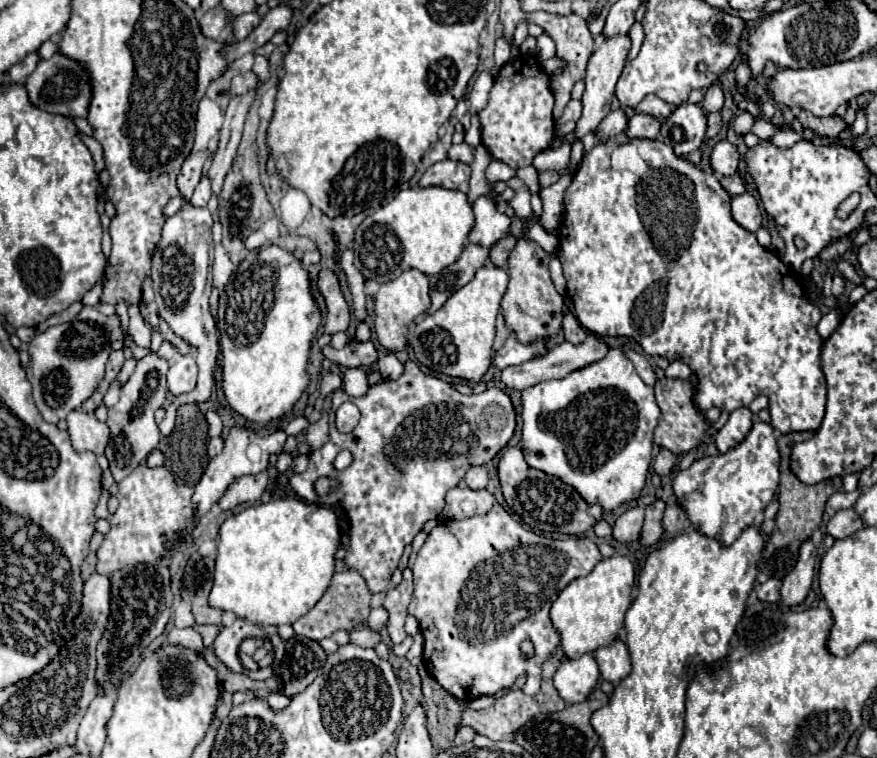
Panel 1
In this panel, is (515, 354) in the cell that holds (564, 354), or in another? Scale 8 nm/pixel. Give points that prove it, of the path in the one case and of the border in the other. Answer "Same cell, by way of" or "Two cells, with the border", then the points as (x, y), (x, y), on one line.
Two cells, with the border (501, 370), (507, 368), (508, 366), (520, 365), (524, 362), (536, 359), (541, 355), (546, 355), (549, 348)

